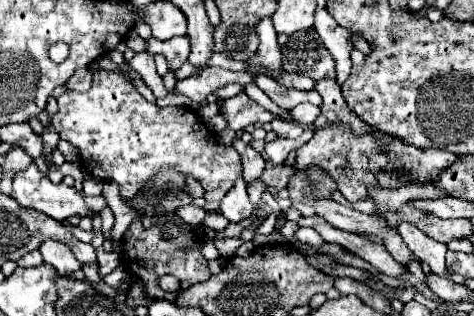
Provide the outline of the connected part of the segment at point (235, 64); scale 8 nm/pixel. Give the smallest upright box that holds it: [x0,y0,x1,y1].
[208,53,247,71]

